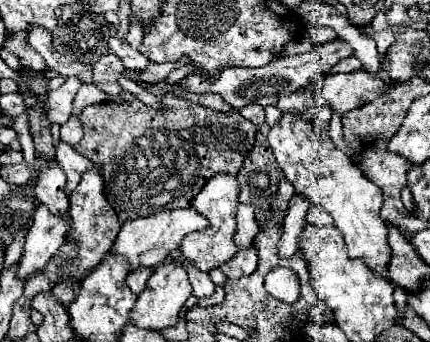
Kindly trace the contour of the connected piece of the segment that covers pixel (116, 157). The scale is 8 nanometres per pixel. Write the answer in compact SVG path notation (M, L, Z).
M166 95L164 103L168 109L156 111L138 99L132 103L106 101L90 105L80 113L84 137L74 149L102 169L104 197L122 223L136 217L156 215L166 209L184 209L186 203L178 203L178 199L194 199L202 189L202 183L218 173L236 175L254 145L256 127L254 123L246 123L238 111L234 111L234 115L218 115L216 111L208 111L196 103L186 103L186 99L172 99L172 95Z

